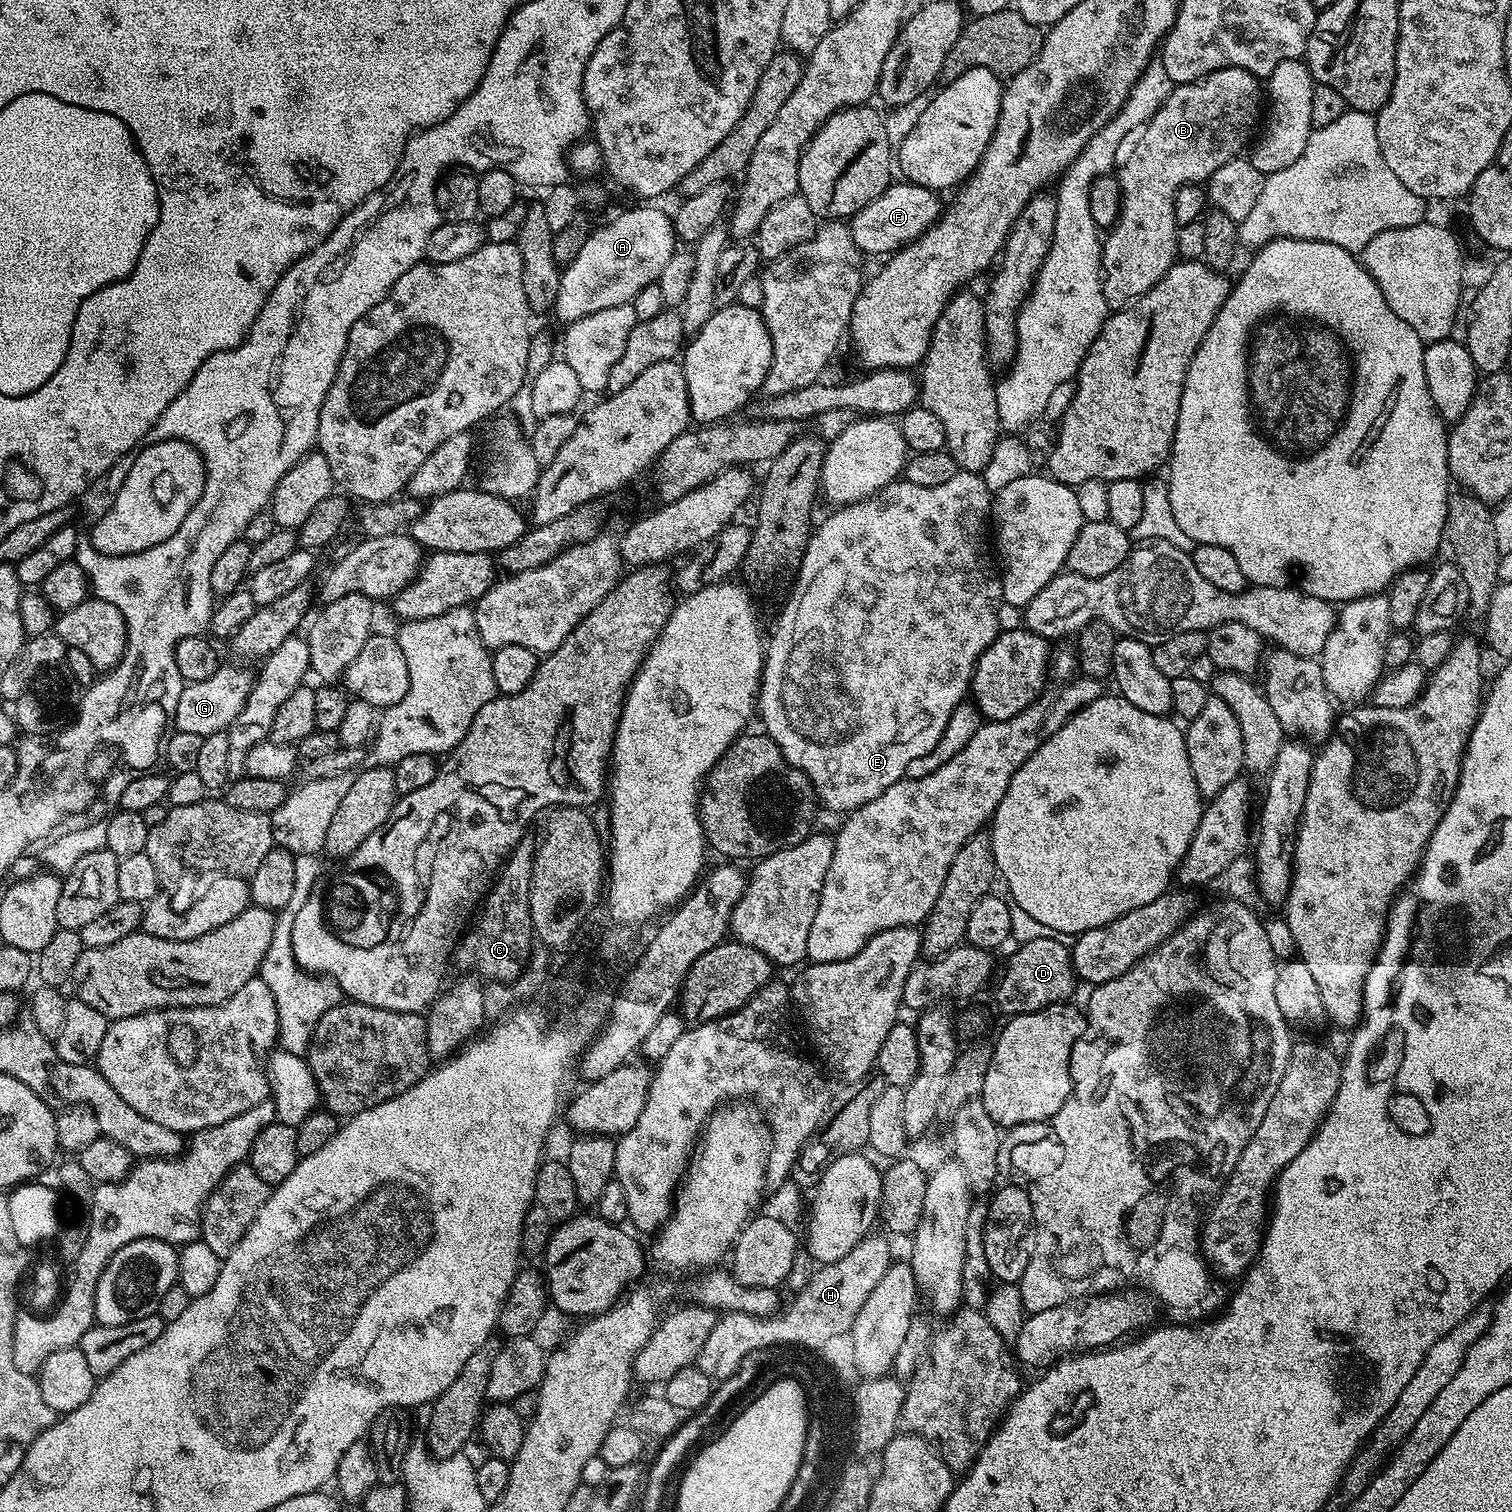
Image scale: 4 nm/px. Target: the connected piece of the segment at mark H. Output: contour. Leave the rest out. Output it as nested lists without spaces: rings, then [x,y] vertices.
[[[869,1234],[862,1238],[862,1242],[858,1242],[858,1246],[854,1246],[854,1250],[850,1250],[850,1254],[846,1254],[846,1258],[838,1258],[838,1262],[830,1262],[829,1264],[817,1267],[816,1273],[814,1274],[814,1278],[810,1278],[810,1282],[806,1282],[806,1286],[803,1288],[801,1292],[795,1293],[791,1298],[792,1301],[787,1301],[786,1307],[779,1314],[775,1316],[751,1316],[750,1314],[746,1314],[745,1312],[725,1312],[723,1315],[719,1317],[716,1321],[716,1325],[714,1326],[714,1331],[710,1334],[710,1338],[706,1338],[706,1343],[703,1344],[702,1350],[700,1351],[700,1359],[698,1361],[698,1366],[704,1373],[711,1378],[713,1382],[721,1382],[724,1379],[730,1378],[732,1374],[734,1374],[739,1369],[739,1364],[742,1362],[743,1358],[746,1357],[746,1354],[753,1353],[754,1350],[762,1350],[763,1348],[770,1348],[776,1345],[779,1346],[795,1346],[800,1350],[811,1350],[810,1348],[814,1348],[814,1350],[820,1350],[823,1344],[831,1337],[837,1336],[837,1334],[846,1334],[851,1330],[851,1324],[856,1319],[859,1310],[862,1309],[862,1304],[866,1302],[866,1298],[869,1298],[870,1292],[874,1290],[874,1286],[877,1286],[878,1282],[881,1281],[882,1276],[886,1274],[887,1268],[893,1263],[894,1255],[892,1255],[892,1248],[888,1245],[889,1237],[887,1235],[884,1236],[876,1236],[877,1234]]]

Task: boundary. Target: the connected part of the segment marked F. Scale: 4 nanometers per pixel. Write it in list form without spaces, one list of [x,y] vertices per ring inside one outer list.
[[[907,182],[889,184],[886,191],[878,194],[878,198],[874,198],[874,202],[870,202],[851,217],[850,227],[854,246],[858,246],[858,250],[865,257],[884,258],[893,252],[899,252],[901,248],[914,242],[931,224],[940,219],[942,215],[940,199],[937,193],[917,184]]]

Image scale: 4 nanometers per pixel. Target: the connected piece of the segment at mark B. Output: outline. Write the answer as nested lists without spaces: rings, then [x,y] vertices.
[[[1223,68],[1195,80],[1193,84],[1177,84],[1173,87],[1170,98],[1162,102],[1160,109],[1135,137],[1137,140],[1132,153],[1123,157],[1118,168],[1122,190],[1120,216],[1114,227],[1103,237],[1100,253],[1102,290],[1109,309],[1119,310],[1133,304],[1164,277],[1166,270],[1170,270],[1177,263],[1178,225],[1174,218],[1176,192],[1187,184],[1206,182],[1214,174],[1214,170],[1218,170],[1218,166],[1226,166],[1226,162],[1237,159],[1243,153],[1240,151],[1249,147],[1261,120],[1262,84],[1253,72],[1241,68]]]

